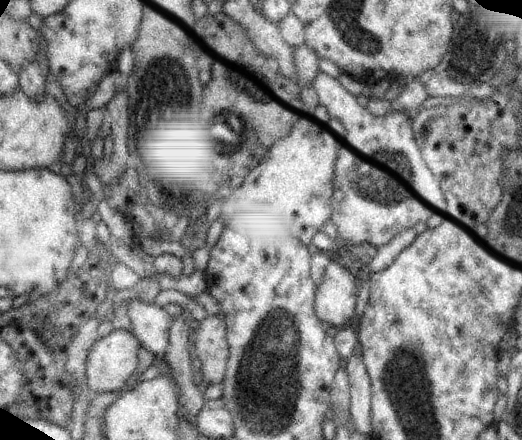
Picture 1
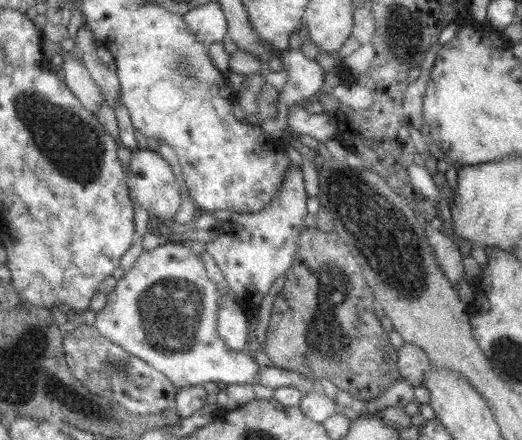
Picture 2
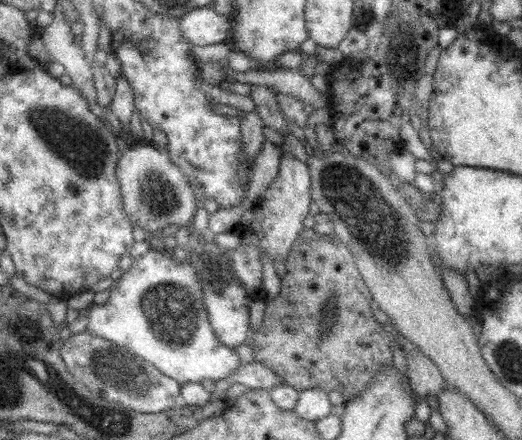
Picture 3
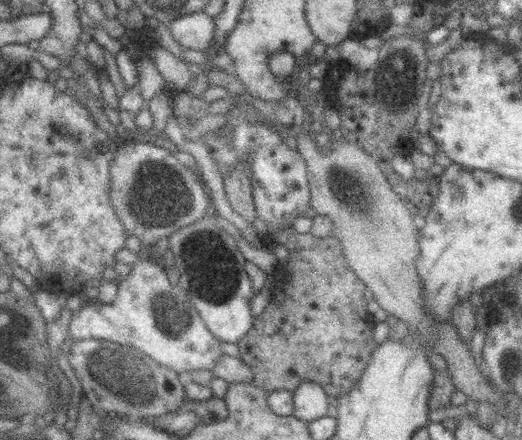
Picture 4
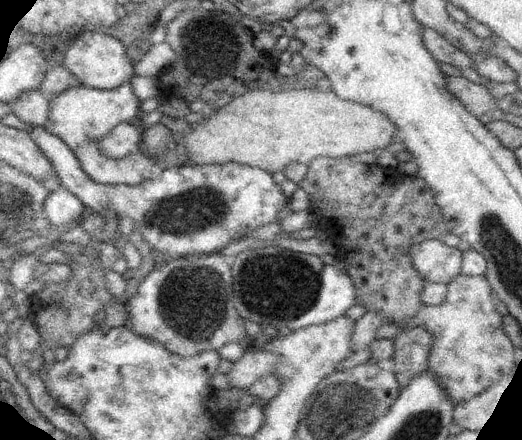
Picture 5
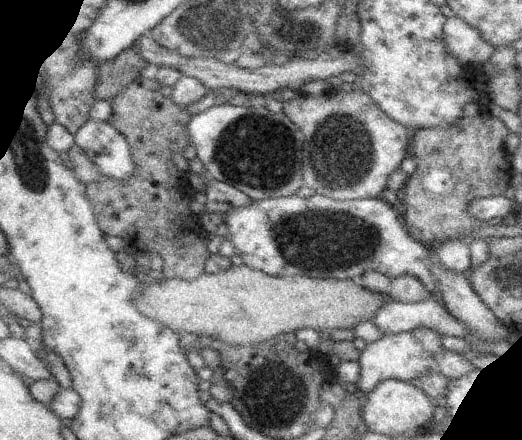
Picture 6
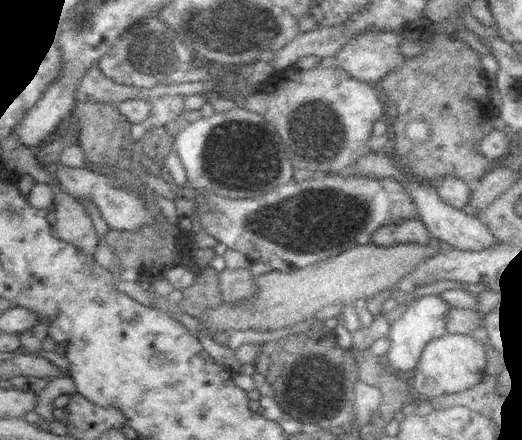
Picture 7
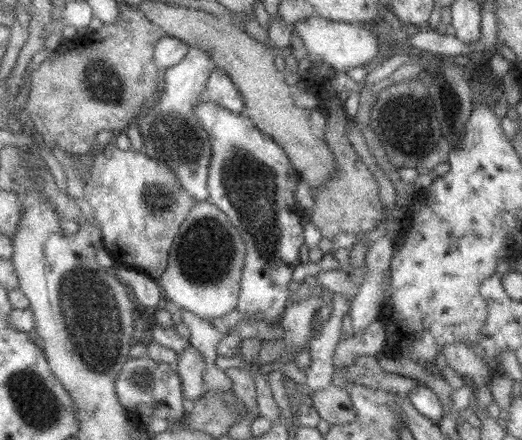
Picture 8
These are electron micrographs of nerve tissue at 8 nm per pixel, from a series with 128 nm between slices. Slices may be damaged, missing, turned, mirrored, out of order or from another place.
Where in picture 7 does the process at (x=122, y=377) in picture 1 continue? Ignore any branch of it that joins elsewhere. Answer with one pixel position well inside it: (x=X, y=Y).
(x=451, y=362)

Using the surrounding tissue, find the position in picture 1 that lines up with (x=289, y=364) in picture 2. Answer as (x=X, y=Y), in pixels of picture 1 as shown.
(x=296, y=89)

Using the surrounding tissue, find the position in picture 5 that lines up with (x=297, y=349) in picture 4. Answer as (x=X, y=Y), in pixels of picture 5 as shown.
(x=393, y=245)

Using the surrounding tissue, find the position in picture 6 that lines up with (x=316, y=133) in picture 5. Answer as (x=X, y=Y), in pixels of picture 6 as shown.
(x=192, y=297)

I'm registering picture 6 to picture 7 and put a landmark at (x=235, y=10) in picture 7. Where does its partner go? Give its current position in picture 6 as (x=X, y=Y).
(x=296, y=11)

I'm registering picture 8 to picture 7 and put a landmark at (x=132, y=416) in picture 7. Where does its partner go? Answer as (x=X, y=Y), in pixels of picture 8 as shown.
(x=488, y=279)

